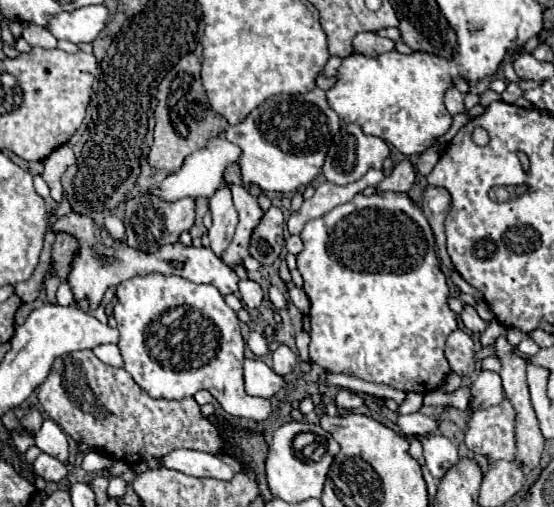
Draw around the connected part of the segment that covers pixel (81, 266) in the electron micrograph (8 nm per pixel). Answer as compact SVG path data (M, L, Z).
M70 211L64 217L58 217L52 225L52 231L54 233L68 233L78 241L80 249L74 253L74 259L70 263L70 275L66 281L74 293L74 299L88 301L92 311L98 309L98 305L102 303L106 289L110 289L110 287L116 289L126 279L132 279L136 275L146 277L150 273L178 275L178 277L184 277L192 283L212 283L222 295L238 293L238 275L222 259L218 259L212 253L212 249L208 249L208 247L196 249L194 245L186 247L180 241L176 241L176 243L168 243L168 245L158 247L156 253L146 253L142 249L128 247L124 241L112 239L110 233L106 233L106 229L100 227L90 215L82 215L76 211Z

